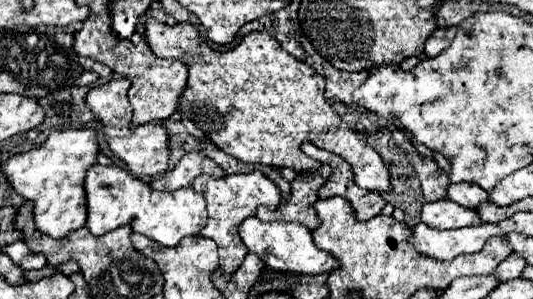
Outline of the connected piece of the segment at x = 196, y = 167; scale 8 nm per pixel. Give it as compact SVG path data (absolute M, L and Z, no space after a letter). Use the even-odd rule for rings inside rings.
M189 152L177 162L177 166L171 172L167 172L163 176L165 178L165 190L187 188L187 186L191 186L191 182L199 174L209 174L209 176L219 178L219 176L223 176L223 170L207 156L203 156L199 152Z

